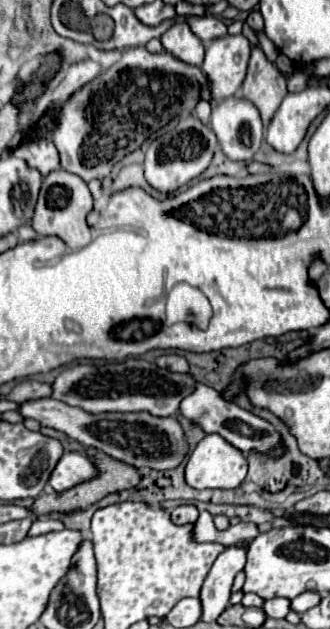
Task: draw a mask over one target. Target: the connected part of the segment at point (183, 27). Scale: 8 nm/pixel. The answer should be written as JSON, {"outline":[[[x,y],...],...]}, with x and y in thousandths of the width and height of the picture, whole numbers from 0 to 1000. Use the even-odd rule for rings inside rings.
{"outline":[[[527,37],[491,59],[485,59],[497,78],[527,87],[533,94],[576,100],[576,103],[612,103],[618,97],[618,72],[612,65],[576,49],[570,37]]]}

